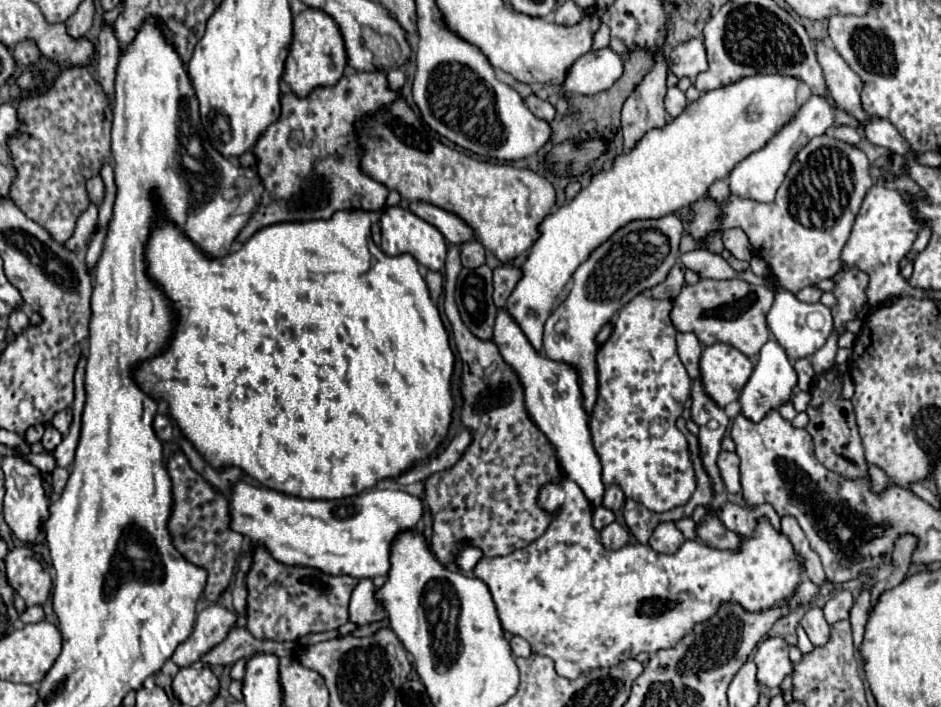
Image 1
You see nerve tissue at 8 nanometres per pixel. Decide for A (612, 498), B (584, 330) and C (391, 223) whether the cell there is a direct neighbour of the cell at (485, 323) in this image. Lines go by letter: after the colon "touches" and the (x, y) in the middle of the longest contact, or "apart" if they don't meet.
A: apart
B: apart
C: apart

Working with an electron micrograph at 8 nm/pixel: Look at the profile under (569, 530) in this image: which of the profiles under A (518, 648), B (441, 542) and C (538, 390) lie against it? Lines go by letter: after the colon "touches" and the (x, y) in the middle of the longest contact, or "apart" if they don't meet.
A: touches (525, 640)
B: touches (545, 529)
C: touches (580, 489)

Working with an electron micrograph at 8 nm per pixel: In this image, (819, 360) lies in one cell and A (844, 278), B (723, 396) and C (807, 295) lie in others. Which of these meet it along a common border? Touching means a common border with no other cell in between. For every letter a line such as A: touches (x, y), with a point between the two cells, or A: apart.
A: touches (838, 337)
B: apart
C: apart

